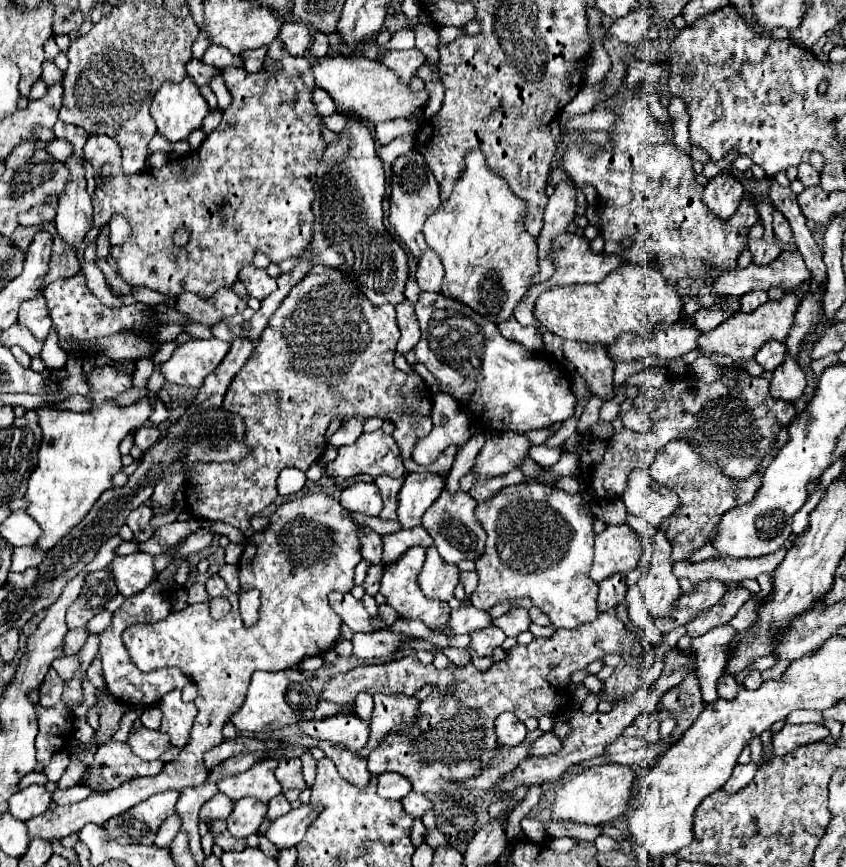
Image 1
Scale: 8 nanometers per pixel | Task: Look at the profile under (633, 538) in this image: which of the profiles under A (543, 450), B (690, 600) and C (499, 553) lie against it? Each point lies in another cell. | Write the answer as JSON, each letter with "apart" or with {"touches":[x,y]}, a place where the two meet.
{"A":"apart","B":"apart","C":{"touches":[593,561]}}

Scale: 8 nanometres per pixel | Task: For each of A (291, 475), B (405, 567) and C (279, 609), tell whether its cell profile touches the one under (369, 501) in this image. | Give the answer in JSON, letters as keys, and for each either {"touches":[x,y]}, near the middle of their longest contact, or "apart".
{"A":"apart","B":"apart","C":{"touches":[344,507]}}

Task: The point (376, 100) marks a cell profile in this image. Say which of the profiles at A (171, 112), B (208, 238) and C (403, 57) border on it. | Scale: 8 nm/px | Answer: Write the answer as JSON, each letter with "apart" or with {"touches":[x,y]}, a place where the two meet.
{"A":"apart","B":{"touches":[313,74]},"C":{"touches":[392,71]}}

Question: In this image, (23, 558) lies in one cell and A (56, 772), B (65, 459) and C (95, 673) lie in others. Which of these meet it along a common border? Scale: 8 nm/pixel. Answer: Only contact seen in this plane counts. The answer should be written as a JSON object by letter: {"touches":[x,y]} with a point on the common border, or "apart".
{"A":"apart","B":{"touches":[41,549]},"C":"apart"}

